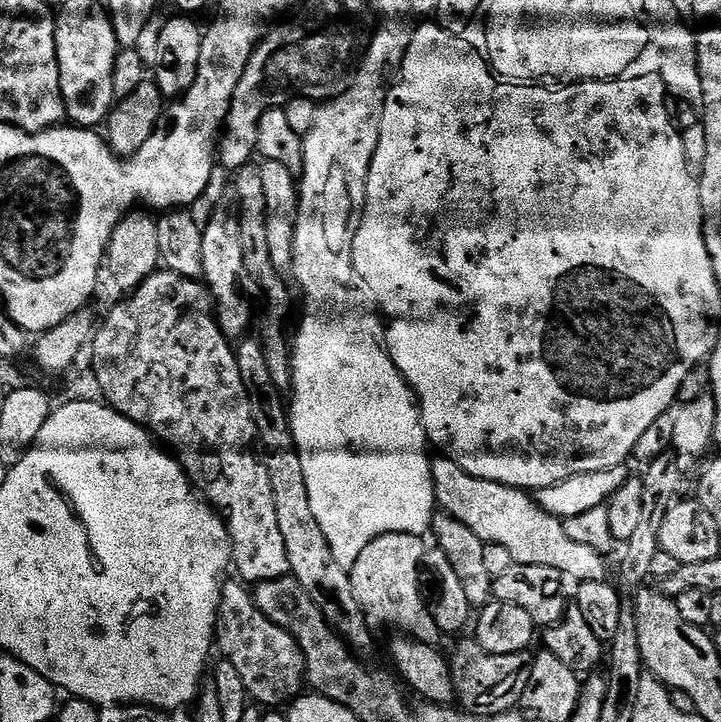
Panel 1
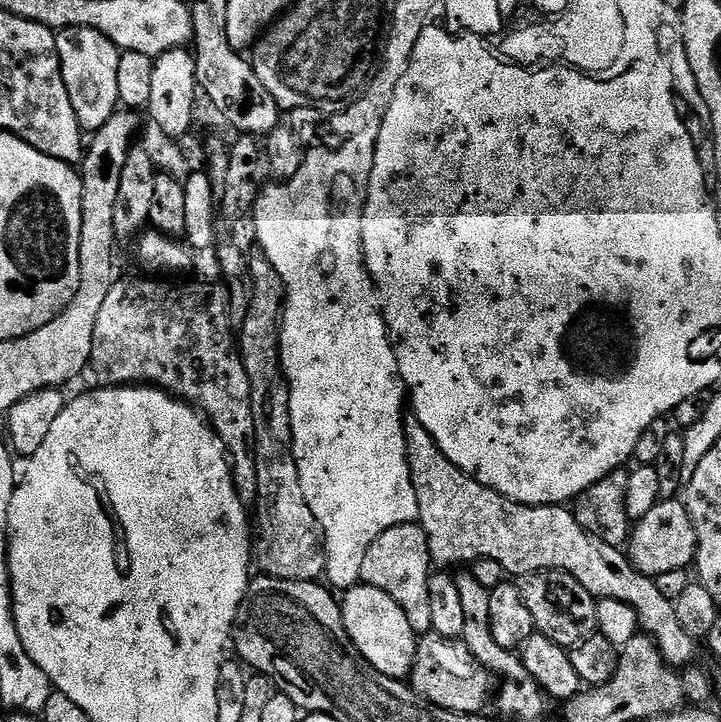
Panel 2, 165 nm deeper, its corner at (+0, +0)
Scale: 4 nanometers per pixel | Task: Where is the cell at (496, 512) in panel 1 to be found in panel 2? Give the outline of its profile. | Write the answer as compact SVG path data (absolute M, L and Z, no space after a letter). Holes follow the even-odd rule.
M409 415L404 421L404 437L406 438L406 450L408 451L408 465L410 466L410 478L414 482L414 494L418 498L418 521L428 539L428 549L432 555L432 563L437 569L451 569L451 564L456 566L471 565L474 560L490 558L502 566L505 573L523 578L531 572L569 572L591 596L600 600L621 600L626 602L640 619L641 629L651 636L652 641L658 646L662 658L673 668L680 670L691 665L697 658L697 637L686 634L682 630L682 622L678 622L676 605L673 601L658 590L655 579L651 576L643 576L636 569L631 559L620 548L610 546L598 538L594 538L576 521L575 515L567 507L553 506L550 504L519 504L486 486L482 486L474 478L470 478L430 438L426 426L418 422L418 418Z

